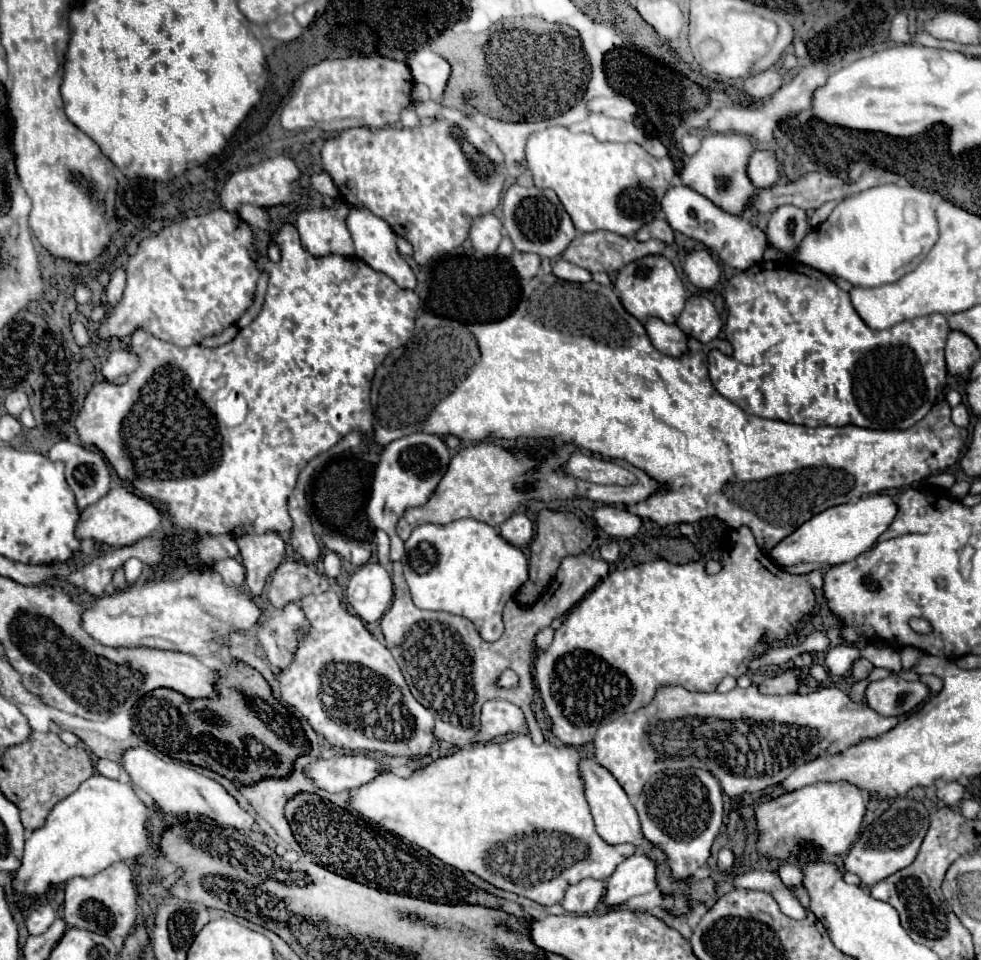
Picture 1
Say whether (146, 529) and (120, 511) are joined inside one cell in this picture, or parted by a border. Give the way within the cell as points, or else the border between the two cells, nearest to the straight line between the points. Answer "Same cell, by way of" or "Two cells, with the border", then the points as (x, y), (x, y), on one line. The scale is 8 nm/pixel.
Same cell, by way of (139, 520)

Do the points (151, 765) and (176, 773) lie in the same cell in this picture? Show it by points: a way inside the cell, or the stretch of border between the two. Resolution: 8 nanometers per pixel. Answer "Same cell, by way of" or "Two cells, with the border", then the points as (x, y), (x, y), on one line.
Same cell, by way of (159, 781)

